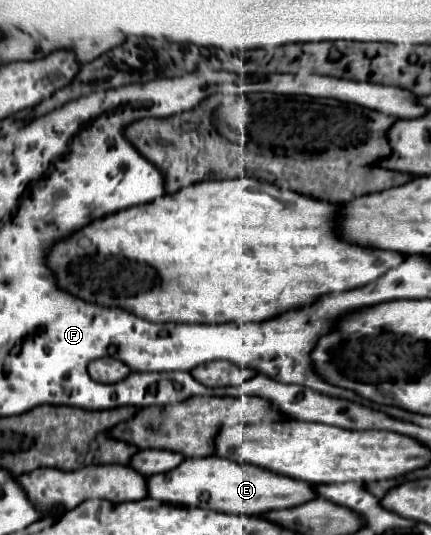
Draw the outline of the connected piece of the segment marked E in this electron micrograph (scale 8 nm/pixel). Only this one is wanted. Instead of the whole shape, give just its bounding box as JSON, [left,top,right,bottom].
[148,456,318,516]

